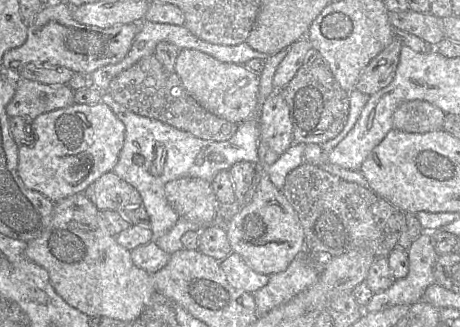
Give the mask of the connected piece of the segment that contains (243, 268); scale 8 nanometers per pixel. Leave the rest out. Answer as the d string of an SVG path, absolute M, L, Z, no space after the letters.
M234 251L219 262L226 280L234 288L254 294L269 282L270 275L256 272L241 255Z

